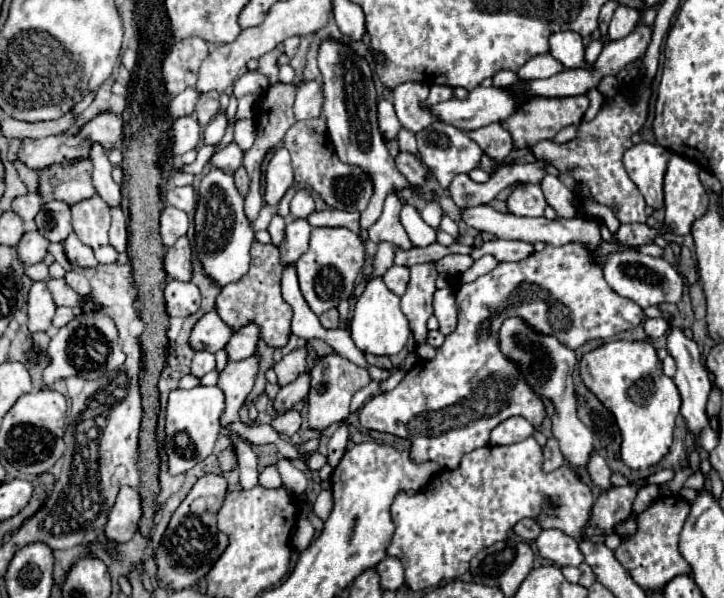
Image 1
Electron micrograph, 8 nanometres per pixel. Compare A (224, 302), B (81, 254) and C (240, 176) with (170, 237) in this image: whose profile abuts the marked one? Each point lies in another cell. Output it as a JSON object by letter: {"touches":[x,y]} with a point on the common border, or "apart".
{"A":"apart","B":"apart","C":"apart"}

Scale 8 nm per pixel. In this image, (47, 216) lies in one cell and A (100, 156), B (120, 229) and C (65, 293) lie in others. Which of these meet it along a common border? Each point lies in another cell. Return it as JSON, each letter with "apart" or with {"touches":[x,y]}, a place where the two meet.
{"A":"apart","B":"apart","C":"apart"}

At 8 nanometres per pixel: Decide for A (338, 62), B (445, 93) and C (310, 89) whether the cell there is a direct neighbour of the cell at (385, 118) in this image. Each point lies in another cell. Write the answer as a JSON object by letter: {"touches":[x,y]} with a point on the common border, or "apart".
{"A":{"touches":[378,122]},"B":"apart","C":"apart"}

